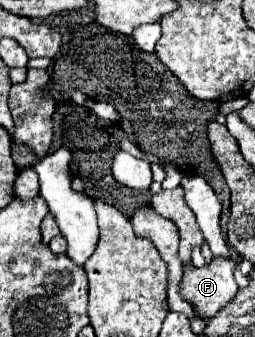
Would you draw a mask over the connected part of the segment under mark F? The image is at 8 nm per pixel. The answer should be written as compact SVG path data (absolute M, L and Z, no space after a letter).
M214 257L208 265L184 265L180 295L190 303L196 317L208 321L236 297L238 285L234 281L236 263L228 257Z

